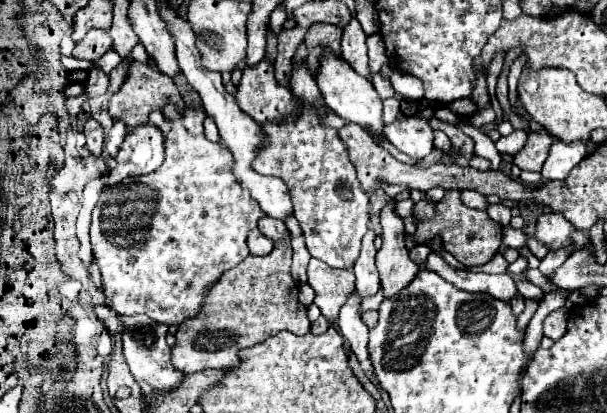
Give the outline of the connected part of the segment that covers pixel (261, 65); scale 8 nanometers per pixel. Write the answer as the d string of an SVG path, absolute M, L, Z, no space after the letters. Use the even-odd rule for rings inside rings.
M262 58L256 66L248 66L242 72L234 98L240 104L240 110L256 122L276 122L278 118L298 114L292 92L276 82L274 68L268 58Z

